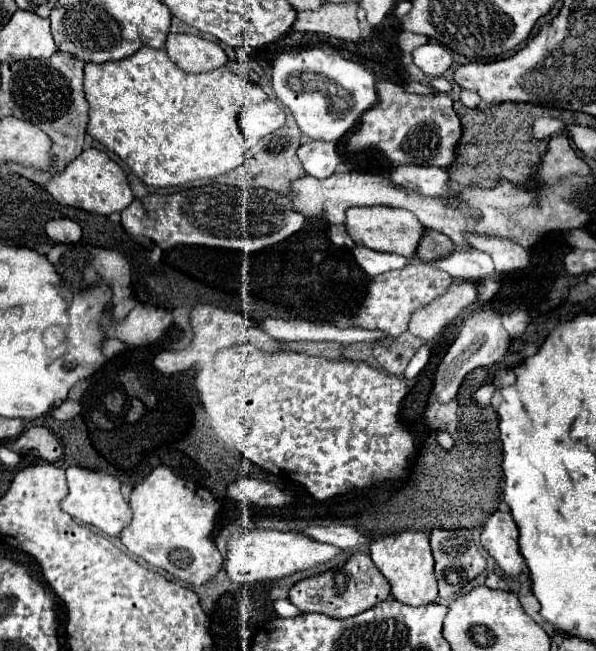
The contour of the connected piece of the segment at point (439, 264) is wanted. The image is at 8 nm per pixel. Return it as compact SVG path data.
M456 248L452 254L432 262L432 266L448 272L452 278L476 282L480 276L486 276L488 268L494 264L492 264L492 258L488 254L484 254L476 248L472 248L472 250Z

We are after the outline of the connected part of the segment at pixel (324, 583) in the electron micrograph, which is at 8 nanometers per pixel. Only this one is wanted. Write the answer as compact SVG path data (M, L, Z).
M354 552L342 566L326 570L318 576L304 578L290 588L290 602L298 606L300 612L324 612L332 618L350 618L356 616L378 602L388 600L390 586L388 580L372 566L372 560L364 552Z

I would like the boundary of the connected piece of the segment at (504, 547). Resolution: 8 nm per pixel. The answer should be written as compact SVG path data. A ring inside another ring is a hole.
M494 512L480 536L482 548L496 560L496 564L508 574L518 576L524 568L524 558L518 546L518 526L510 512Z

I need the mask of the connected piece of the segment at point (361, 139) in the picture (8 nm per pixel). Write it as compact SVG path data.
M378 82L380 102L364 118L356 132L360 148L378 148L396 164L420 164L448 168L454 162L454 148L460 140L460 120L452 110L448 94L410 94L394 82Z

